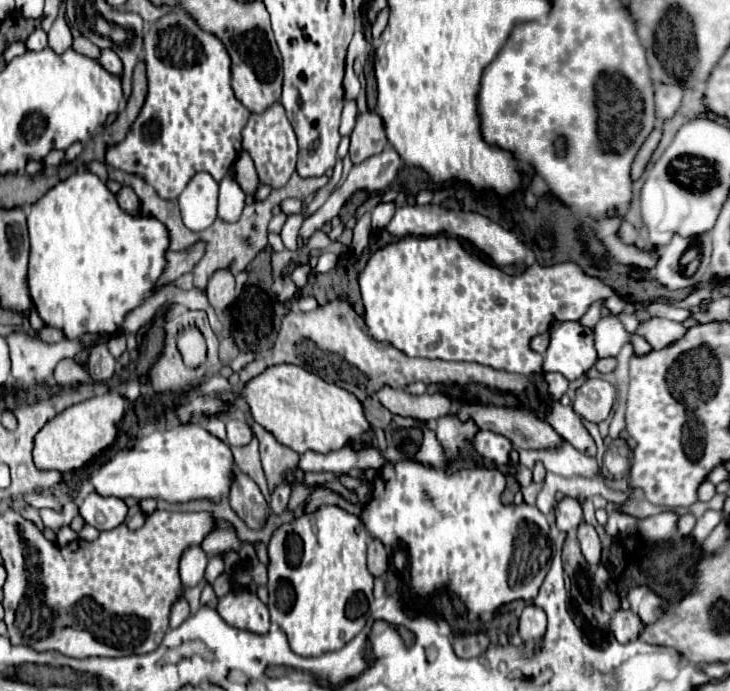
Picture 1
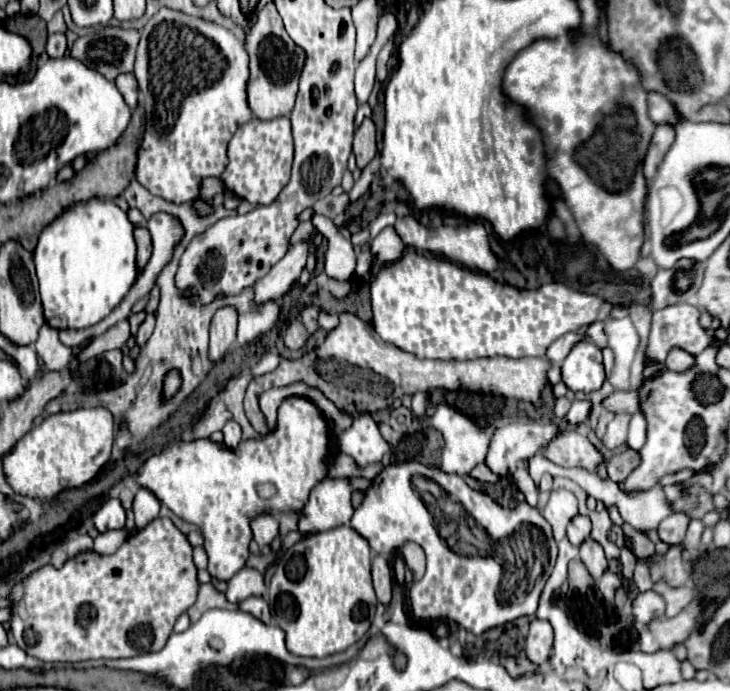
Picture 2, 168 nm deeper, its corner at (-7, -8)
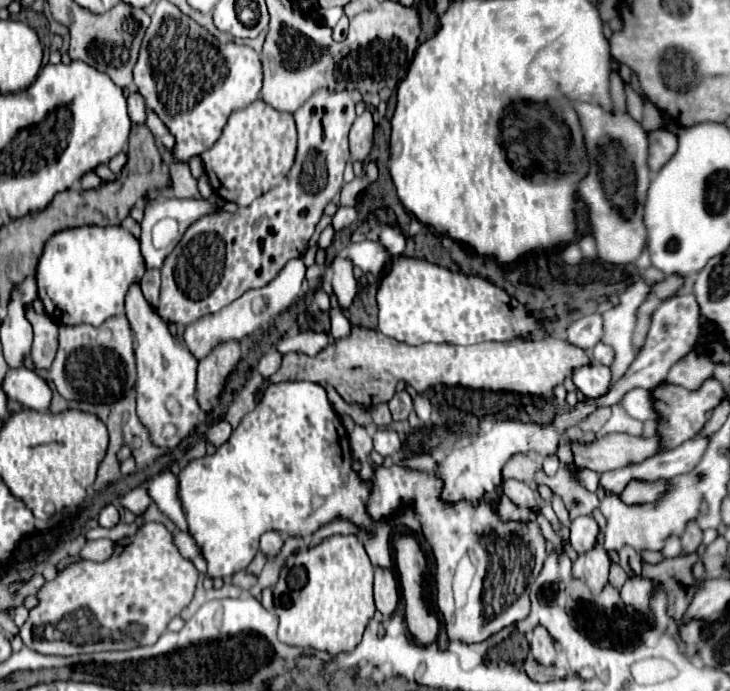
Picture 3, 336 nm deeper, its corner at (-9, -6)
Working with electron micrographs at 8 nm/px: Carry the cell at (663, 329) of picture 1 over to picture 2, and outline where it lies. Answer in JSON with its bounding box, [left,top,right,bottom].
[666,348,696,372]

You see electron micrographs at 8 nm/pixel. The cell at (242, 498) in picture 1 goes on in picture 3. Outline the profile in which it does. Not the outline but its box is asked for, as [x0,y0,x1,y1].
[260,530,282,558]

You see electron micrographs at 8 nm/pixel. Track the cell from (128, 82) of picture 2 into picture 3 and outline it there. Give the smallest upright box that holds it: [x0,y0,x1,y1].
[128,90,146,124]

